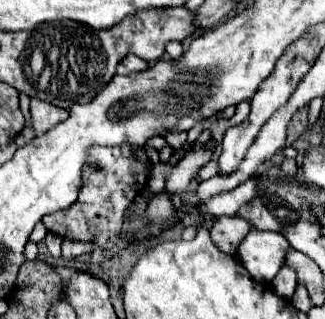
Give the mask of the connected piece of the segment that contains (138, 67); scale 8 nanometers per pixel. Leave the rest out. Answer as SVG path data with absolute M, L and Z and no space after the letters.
M127 55L127 57L119 63L117 73L119 73L119 75L127 75L127 73L133 73L133 71L143 71L143 69L147 69L147 67L149 67L149 63L143 61L141 57L137 57L137 55Z

